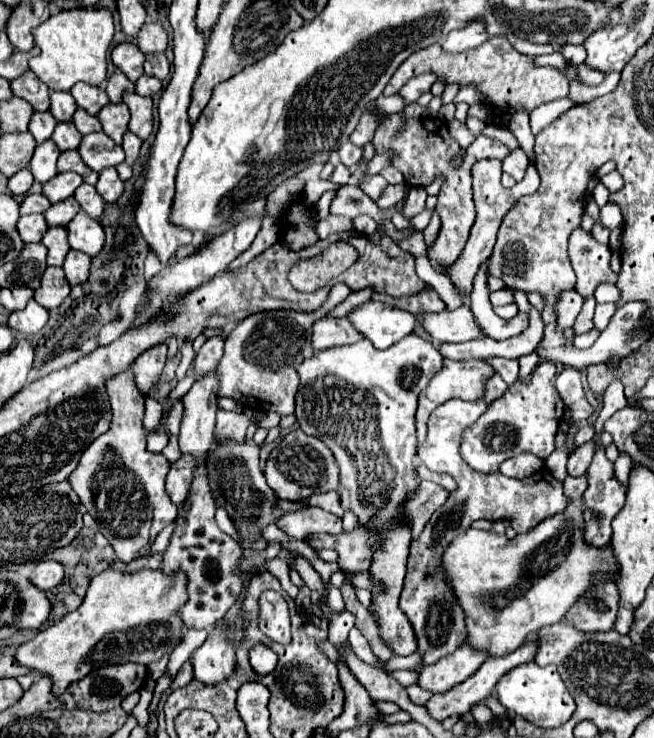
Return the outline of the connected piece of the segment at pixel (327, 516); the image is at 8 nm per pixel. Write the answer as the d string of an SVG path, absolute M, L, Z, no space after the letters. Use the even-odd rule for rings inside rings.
M307 507L293 513L285 513L283 519L279 519L277 527L293 539L305 539L309 533L337 535L341 531L341 519L321 507Z

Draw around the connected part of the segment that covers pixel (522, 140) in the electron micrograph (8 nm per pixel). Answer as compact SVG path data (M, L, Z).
M518 109L518 111L510 115L509 118L508 128L512 131L521 148L528 156L529 163L534 165L533 149L535 137L531 133L529 112Z

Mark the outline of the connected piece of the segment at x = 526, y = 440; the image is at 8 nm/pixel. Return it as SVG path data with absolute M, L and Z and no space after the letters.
M544 360L533 371L529 385L515 383L503 397L495 399L491 407L475 421L471 431L467 431L461 447L463 459L481 473L495 473L505 459L521 453L533 453L539 459L547 459L555 449L555 433L559 421L563 419L563 407L554 380L557 368L554 362Z

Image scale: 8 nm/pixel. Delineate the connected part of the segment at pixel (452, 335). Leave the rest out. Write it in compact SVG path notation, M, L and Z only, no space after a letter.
M459 307L455 311L443 309L441 313L425 313L421 325L433 339L443 343L461 343L485 337L469 307Z

